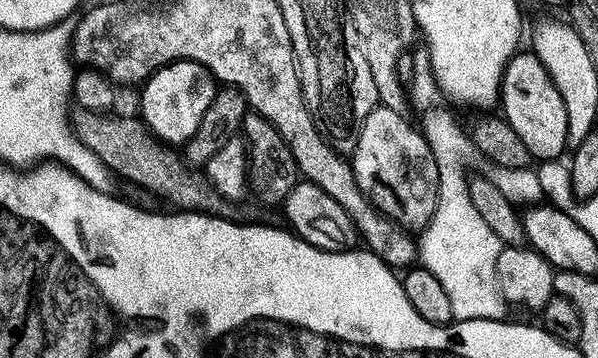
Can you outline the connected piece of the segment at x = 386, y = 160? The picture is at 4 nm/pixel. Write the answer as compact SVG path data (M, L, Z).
M376 106L363 120L359 140L351 155L354 180L363 196L397 226L408 232L421 232L435 212L439 192L439 171L427 140L416 125L391 108Z

